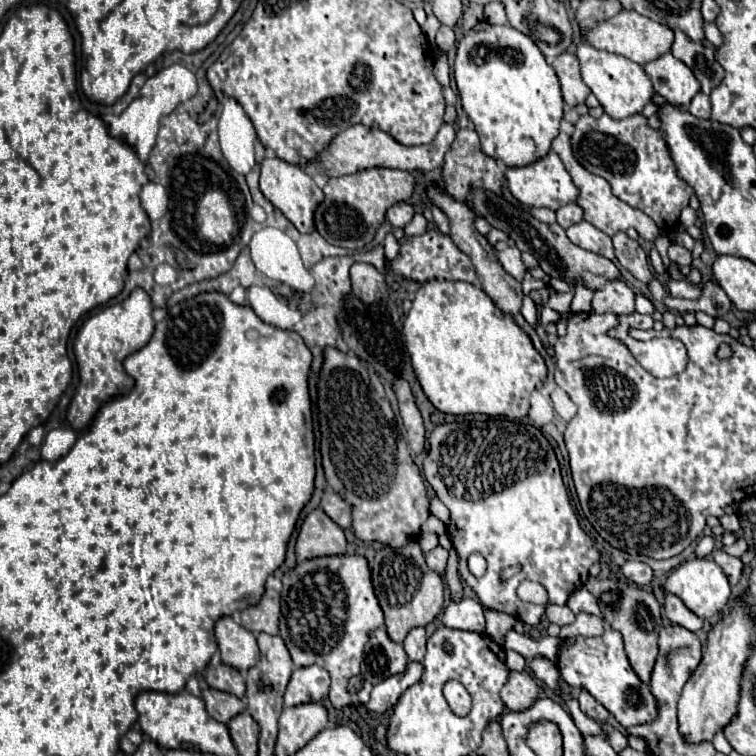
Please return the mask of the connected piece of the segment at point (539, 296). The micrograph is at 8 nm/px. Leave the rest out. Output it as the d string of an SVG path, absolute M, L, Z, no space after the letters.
M546 284L546 286L538 288L538 290L532 290L532 292L530 292L530 298L534 300L536 306L544 306L552 294L556 294L556 290L554 290L550 284Z

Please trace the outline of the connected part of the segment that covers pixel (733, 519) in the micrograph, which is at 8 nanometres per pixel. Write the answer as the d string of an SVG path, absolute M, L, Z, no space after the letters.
M730 514L730 516L722 516L720 518L720 524L724 530L732 532L732 534L738 534L740 532L740 518L736 514Z

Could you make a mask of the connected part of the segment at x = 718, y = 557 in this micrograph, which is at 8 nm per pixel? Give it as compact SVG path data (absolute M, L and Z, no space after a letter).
M714 550L712 556L714 556L716 564L718 564L718 566L724 570L724 574L728 576L728 582L730 582L732 586L736 586L738 580L740 580L740 574L742 574L742 560L726 554L724 550Z

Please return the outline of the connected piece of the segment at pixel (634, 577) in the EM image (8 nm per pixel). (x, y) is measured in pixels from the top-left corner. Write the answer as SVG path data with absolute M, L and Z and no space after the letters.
M624 562L622 566L622 572L628 580L636 582L638 586L644 586L644 584L650 584L652 580L652 568L644 562Z

